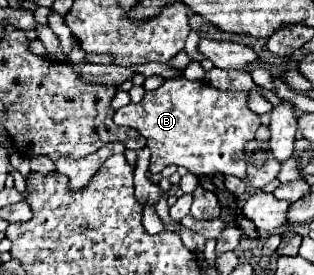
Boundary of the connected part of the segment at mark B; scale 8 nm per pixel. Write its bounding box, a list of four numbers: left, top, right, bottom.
[113,77,261,179]

